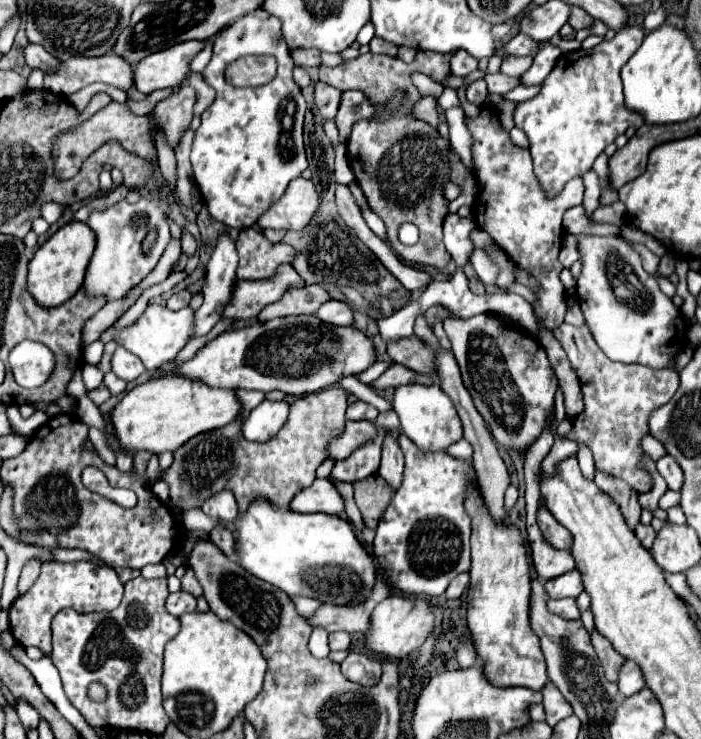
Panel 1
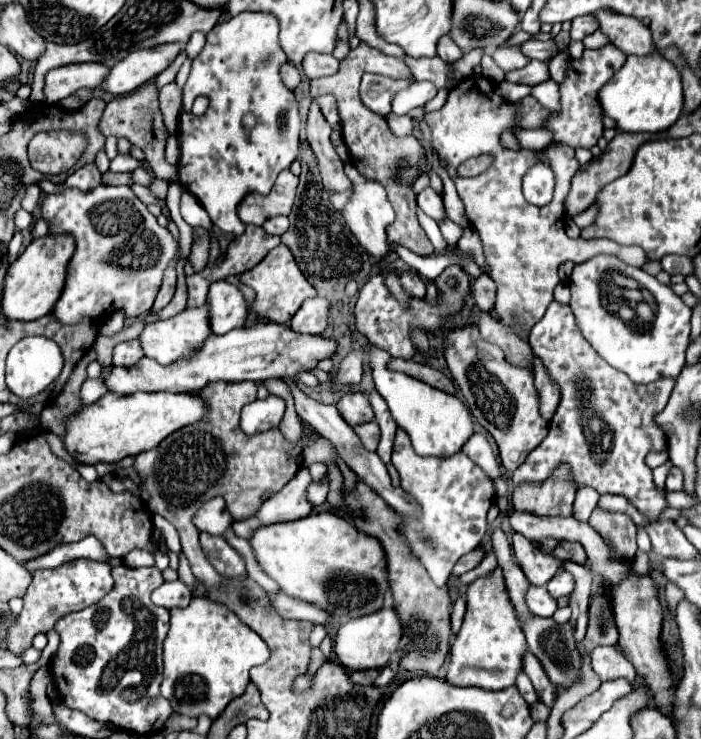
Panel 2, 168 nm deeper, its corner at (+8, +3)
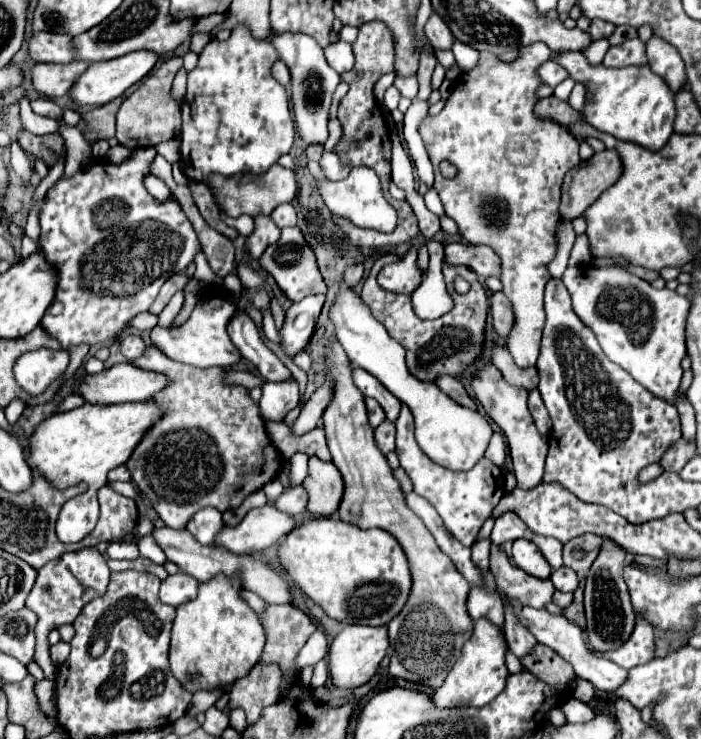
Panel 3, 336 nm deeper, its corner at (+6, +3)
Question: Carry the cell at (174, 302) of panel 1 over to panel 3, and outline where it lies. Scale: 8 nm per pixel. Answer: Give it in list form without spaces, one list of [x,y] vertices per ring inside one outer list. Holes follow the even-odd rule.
[[[175,273],[175,275],[171,275],[171,277],[163,283],[163,289],[159,291],[159,295],[157,295],[157,299],[153,301],[153,305],[149,307],[149,313],[159,315],[159,313],[163,311],[163,307],[169,303],[169,299],[171,299],[177,291],[183,291],[183,289],[187,287],[187,283],[189,283],[189,277],[187,277],[185,273]]]

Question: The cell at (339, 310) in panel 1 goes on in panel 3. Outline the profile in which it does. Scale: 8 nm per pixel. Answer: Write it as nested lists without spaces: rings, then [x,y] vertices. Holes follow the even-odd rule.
[[[307,295],[305,299],[293,303],[287,309],[285,323],[279,331],[281,337],[281,349],[287,357],[295,357],[299,351],[303,351],[313,335],[317,317],[321,313],[325,295]]]

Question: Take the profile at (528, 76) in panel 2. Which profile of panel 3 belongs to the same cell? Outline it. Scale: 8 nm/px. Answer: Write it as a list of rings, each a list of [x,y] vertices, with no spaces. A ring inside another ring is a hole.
[[[547,61],[547,63],[543,63],[543,65],[539,67],[539,77],[541,77],[547,85],[557,87],[561,81],[565,81],[565,79],[569,77],[569,73],[567,73],[567,69],[563,69],[557,61]]]

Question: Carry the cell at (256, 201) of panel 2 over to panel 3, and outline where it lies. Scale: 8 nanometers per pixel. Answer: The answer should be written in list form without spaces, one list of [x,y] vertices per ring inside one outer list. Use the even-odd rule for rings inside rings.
[[[271,165],[271,169],[263,175],[233,175],[233,177],[223,177],[219,173],[211,173],[207,181],[215,203],[219,205],[221,211],[225,211],[229,217],[239,217],[239,215],[269,215],[277,205],[289,203],[295,193],[297,193],[297,181],[293,169],[285,169],[281,165]]]

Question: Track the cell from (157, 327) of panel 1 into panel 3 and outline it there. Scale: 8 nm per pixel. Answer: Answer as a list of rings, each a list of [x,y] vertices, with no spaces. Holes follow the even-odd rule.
[[[223,297],[201,299],[197,303],[195,311],[191,313],[189,321],[185,325],[181,325],[179,329],[155,327],[151,331],[153,345],[163,349],[163,353],[167,353],[167,357],[171,357],[179,363],[187,363],[187,365],[193,365],[193,367],[199,367],[199,369],[207,369],[207,367],[229,369],[229,367],[233,367],[235,363],[241,361],[241,353],[233,345],[233,341],[229,339],[229,333],[227,333],[227,325],[237,313],[239,313],[239,309]]]

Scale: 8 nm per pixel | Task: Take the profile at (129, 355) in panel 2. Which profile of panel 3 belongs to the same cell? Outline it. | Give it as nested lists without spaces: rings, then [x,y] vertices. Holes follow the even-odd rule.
[[[125,335],[121,339],[121,353],[127,357],[127,361],[135,361],[145,351],[145,343],[139,335]]]

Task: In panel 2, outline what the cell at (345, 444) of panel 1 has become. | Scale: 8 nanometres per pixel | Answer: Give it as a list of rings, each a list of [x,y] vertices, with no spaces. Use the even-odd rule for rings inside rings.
[[[369,421],[369,423],[361,423],[361,425],[355,425],[353,431],[359,435],[363,447],[367,451],[375,451],[377,449],[377,441],[379,441],[379,429],[377,429],[377,423],[375,421]]]

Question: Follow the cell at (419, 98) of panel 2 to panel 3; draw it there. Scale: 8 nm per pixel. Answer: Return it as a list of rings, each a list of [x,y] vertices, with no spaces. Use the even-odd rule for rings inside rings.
[[[391,85],[391,87],[385,91],[385,99],[383,99],[383,103],[385,103],[385,107],[387,107],[389,111],[393,111],[393,109],[397,109],[399,99],[401,99],[401,93],[397,91],[395,85]]]

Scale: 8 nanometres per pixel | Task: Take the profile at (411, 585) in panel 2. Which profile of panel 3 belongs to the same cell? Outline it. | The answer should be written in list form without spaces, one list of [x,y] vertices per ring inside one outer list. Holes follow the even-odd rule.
[[[333,339],[327,347],[325,361],[327,377],[333,381],[333,397],[325,407],[323,427],[333,463],[339,467],[345,481],[345,495],[339,507],[339,517],[341,521],[361,529],[381,527],[389,531],[395,539],[401,541],[401,547],[405,549],[411,565],[411,597],[403,607],[403,613],[399,613],[399,617],[387,625],[391,643],[389,675],[437,689],[461,655],[467,637],[473,633],[473,619],[467,613],[467,595],[471,587],[455,569],[453,561],[449,561],[449,557],[435,545],[435,539],[427,527],[405,505],[405,495],[399,487],[399,481],[393,477],[393,469],[375,443],[373,427],[367,419],[365,397],[351,379],[351,361],[337,339]]]

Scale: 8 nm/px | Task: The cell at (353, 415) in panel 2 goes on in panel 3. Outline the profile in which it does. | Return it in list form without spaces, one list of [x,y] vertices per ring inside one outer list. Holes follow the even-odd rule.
[[[367,397],[367,399],[365,399],[365,403],[367,403],[367,411],[369,411],[371,427],[377,427],[377,425],[385,419],[385,411],[383,411],[383,409],[381,409],[381,405],[379,405],[375,399],[371,399],[371,397]]]

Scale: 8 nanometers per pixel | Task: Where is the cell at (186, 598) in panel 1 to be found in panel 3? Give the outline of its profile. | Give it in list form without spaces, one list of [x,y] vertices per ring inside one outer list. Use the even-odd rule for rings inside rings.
[[[175,573],[175,575],[169,575],[163,583],[161,583],[161,591],[159,591],[159,599],[167,605],[181,605],[181,603],[187,603],[191,599],[197,597],[197,585],[199,581],[195,577],[191,577],[189,573]]]

